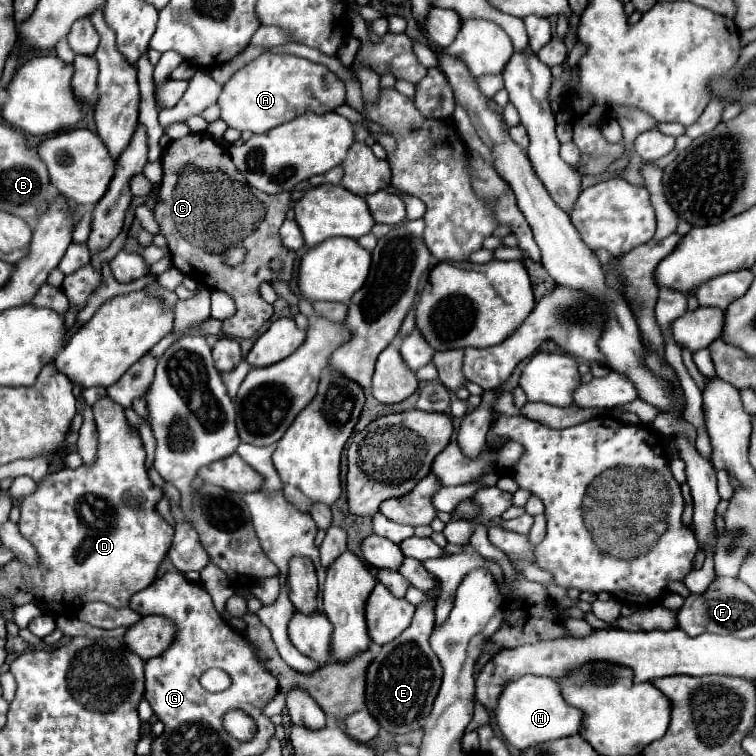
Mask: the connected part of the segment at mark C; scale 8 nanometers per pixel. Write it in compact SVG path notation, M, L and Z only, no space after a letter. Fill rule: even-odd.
M194 133L194 135L188 135L186 139L172 141L164 149L162 165L164 165L164 181L160 185L158 201L154 207L154 219L158 221L160 233L164 235L166 243L168 243L174 267L180 269L184 275L188 275L190 279L194 279L198 285L224 291L234 299L236 313L222 321L222 333L226 337L232 337L232 339L254 337L258 333L258 329L272 317L270 303L266 303L258 293L260 283L270 283L272 279L290 281L290 277L292 277L294 253L288 251L280 243L280 235L278 235L278 229L280 229L282 221L286 219L286 211L290 209L290 193L268 195L268 193L262 193L262 191L250 187L248 181L244 181L244 175L236 171L228 149L222 147L220 143L216 143L206 133ZM232 247L246 249L246 257L238 267L224 263L226 253ZM272 259L282 261L282 271L278 275L274 275L274 271L270 269Z

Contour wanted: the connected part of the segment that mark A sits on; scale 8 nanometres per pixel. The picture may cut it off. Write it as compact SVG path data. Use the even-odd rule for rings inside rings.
M262 53L258 59L236 71L218 97L220 117L226 121L226 125L250 133L264 133L276 125L300 117L306 111L334 111L344 103L344 83L328 67L302 57L272 53Z

